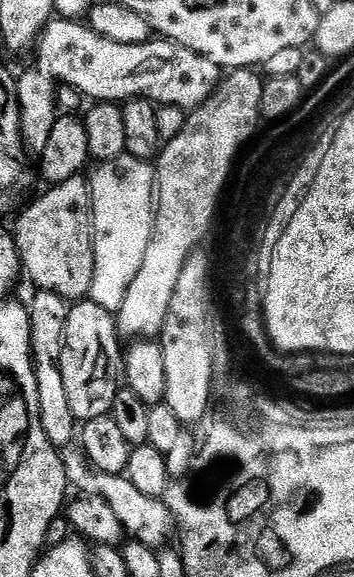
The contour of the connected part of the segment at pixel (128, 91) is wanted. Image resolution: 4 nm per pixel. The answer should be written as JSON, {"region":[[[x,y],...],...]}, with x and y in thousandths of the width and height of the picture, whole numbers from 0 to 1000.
{"region":[[[153,29],[141,35],[102,73],[105,106],[167,146],[189,144],[209,158],[246,165],[249,173],[280,180],[342,180],[367,172],[421,172],[438,182],[511,185],[525,196],[548,191],[599,168],[633,135],[630,118],[613,116],[582,99],[520,85],[506,75],[427,71],[395,78],[339,78],[282,57],[271,57],[240,38],[198,29]]]}

